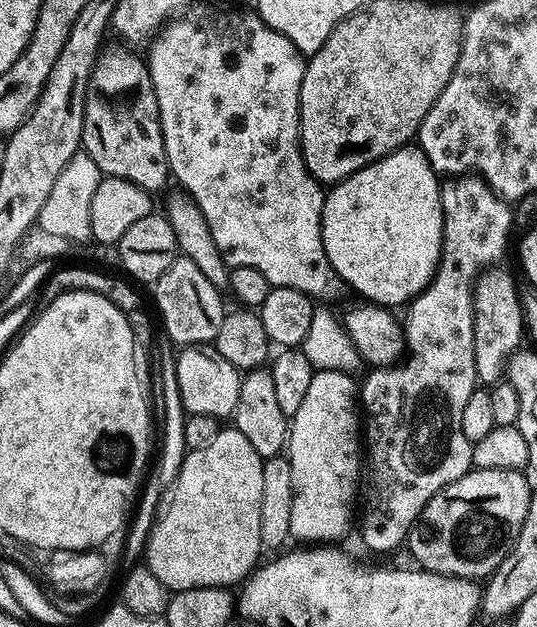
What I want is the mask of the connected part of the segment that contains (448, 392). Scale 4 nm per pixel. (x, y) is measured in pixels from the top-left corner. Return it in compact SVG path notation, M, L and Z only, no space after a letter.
M476 173L457 175L445 182L440 189L440 200L444 206L444 250L440 255L440 266L427 290L407 304L408 320L402 323L412 360L405 367L393 365L369 370L358 391L363 410L372 414L372 420L366 423L366 467L372 470L372 476L366 479L369 483L368 504L364 507L364 523L368 526L364 543L372 551L392 551L399 543L403 544L428 502L472 467L473 443L466 433L462 433L462 409L466 409L466 401L470 401L472 392L478 387L472 288L481 269L495 264L499 260L496 258L507 249L512 211L508 208L511 206Z

